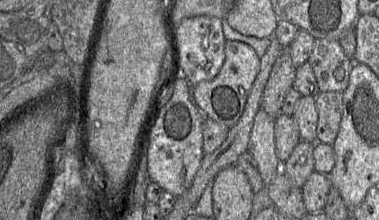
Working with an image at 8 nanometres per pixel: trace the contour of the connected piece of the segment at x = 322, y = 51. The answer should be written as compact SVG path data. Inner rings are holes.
M316 39L309 57L320 92L344 92L354 61L343 52L338 40Z

